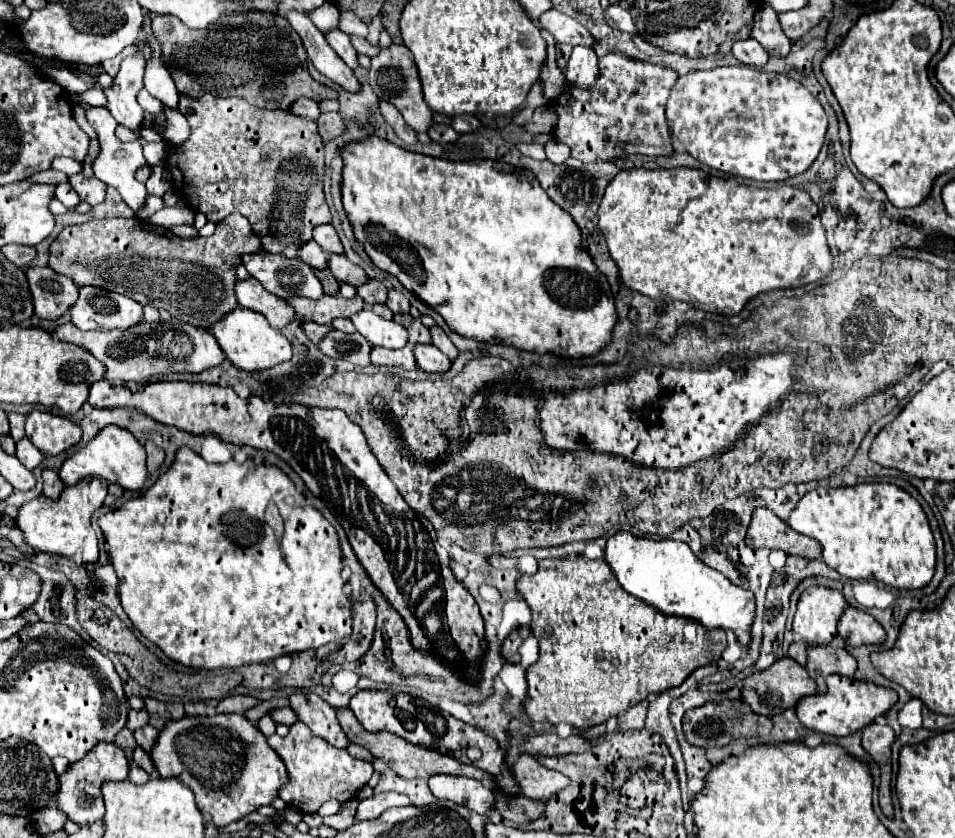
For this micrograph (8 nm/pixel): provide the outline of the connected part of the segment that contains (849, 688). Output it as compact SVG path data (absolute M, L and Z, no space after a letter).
M830 675L826 677L828 693L826 695L816 695L816 697L804 697L802 703L796 705L798 719L804 727L824 733L824 735L834 735L834 737L846 737L852 735L866 725L870 725L878 715L886 715L892 705L898 701L896 691L878 687L874 683L858 681L858 679L848 679L842 675Z

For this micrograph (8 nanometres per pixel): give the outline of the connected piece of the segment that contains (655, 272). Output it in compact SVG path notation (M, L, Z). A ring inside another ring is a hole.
M676 167L676 169L626 169L620 171L610 185L606 187L606 193L602 197L602 203L598 207L598 229L602 233L602 237L606 239L608 251L612 255L612 259L616 261L618 269L620 269L620 277L622 283L650 299L660 299L660 301L684 301L694 309L702 309L702 311L720 311L722 315L738 315L744 305L760 295L762 291L772 291L772 289L786 289L786 287L802 287L802 285L810 285L810 283L818 283L824 277L828 277L832 273L832 255L830 255L830 247L826 241L826 231L820 223L820 213L818 213L818 205L810 199L810 195L806 191L800 191L796 187L778 187L778 189L760 189L760 187L752 187L752 185L742 185L736 179L722 179L716 175L708 175L700 169L686 169L686 167Z

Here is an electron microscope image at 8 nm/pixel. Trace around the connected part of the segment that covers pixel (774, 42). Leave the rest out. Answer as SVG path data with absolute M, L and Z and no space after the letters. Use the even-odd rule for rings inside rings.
M766 3L764 7L758 7L758 11L754 13L750 39L760 41L768 53L778 53L780 59L786 59L792 47L790 39L782 33L782 27L778 25L778 13L770 9L770 5Z

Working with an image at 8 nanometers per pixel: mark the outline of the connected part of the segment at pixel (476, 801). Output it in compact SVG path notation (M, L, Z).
M442 775L442 777L430 777L428 785L438 799L454 801L480 815L486 815L494 807L494 791L484 787L476 779Z

